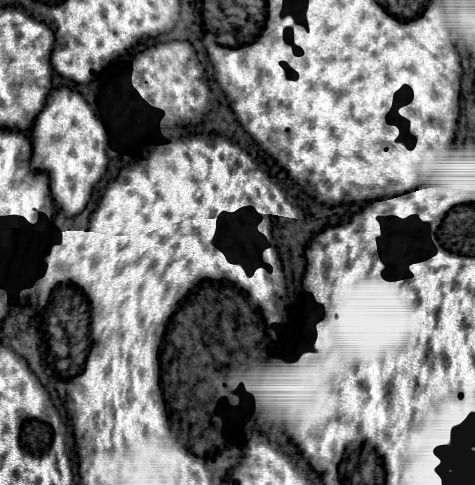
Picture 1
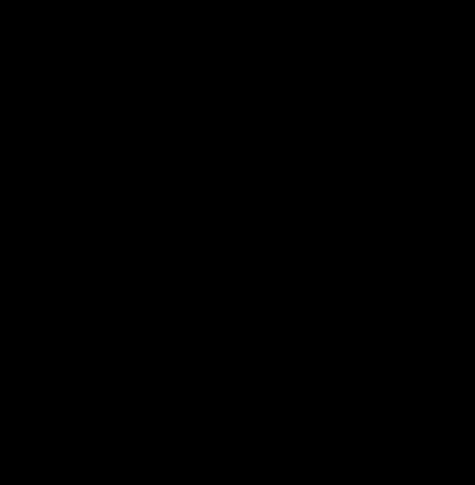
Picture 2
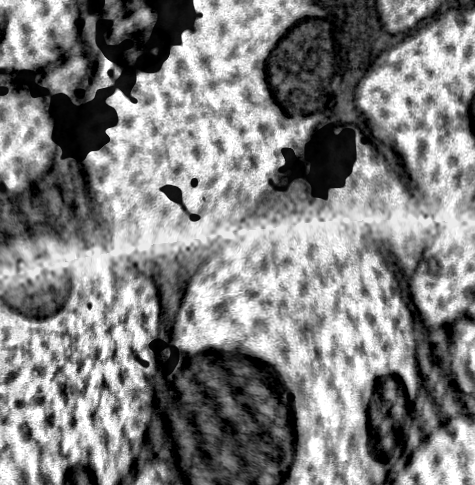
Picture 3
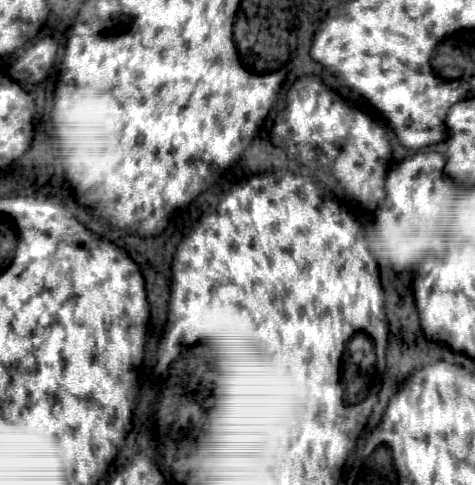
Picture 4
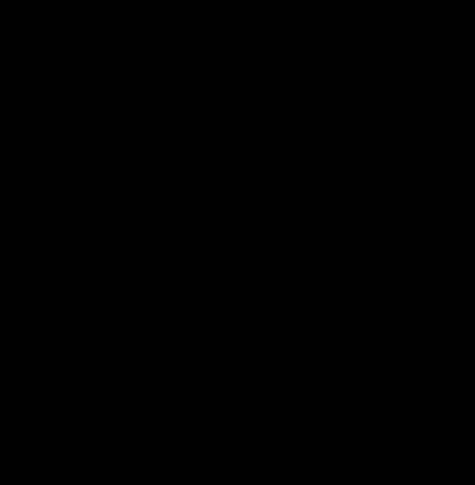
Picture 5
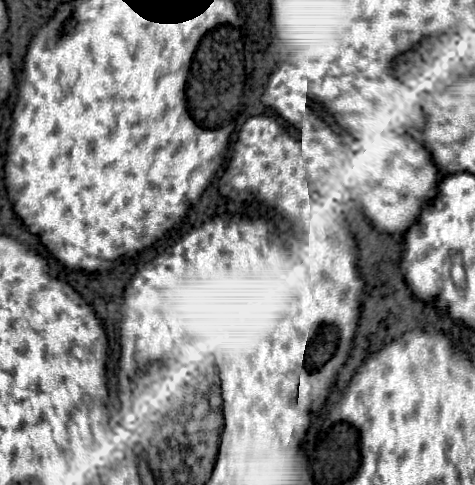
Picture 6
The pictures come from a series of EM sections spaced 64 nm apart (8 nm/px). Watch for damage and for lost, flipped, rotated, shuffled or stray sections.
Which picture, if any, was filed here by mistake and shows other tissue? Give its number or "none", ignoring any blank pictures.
none

